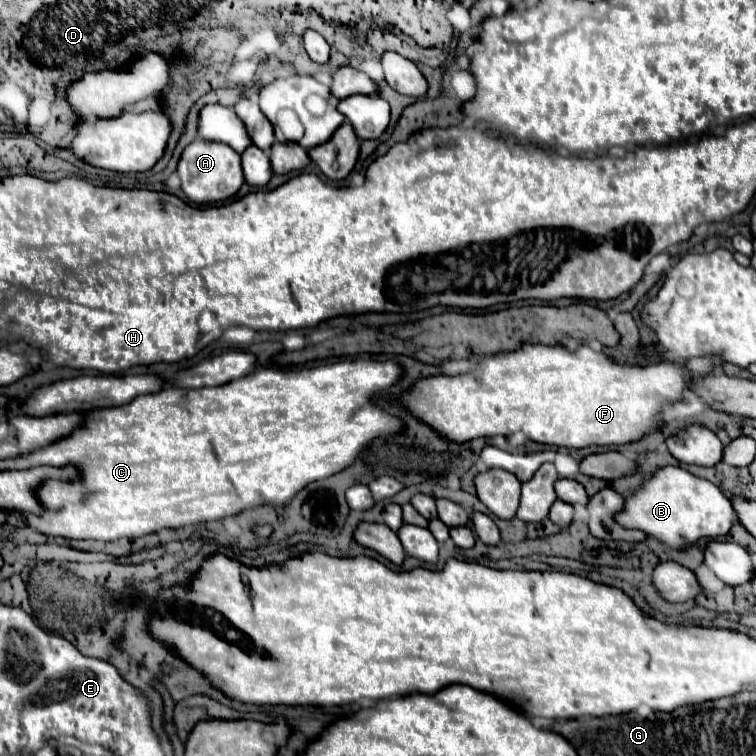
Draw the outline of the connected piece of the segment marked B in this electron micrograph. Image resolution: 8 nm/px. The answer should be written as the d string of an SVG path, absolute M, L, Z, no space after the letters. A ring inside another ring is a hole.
M664 466L636 494L626 496L626 512L618 514L618 522L626 528L644 530L648 536L658 538L668 546L684 548L684 544L694 544L698 538L728 534L734 516L732 502L716 484L698 478L680 466Z

